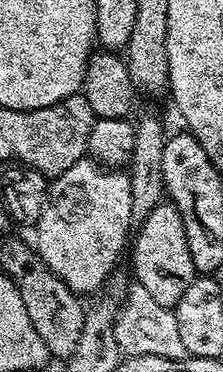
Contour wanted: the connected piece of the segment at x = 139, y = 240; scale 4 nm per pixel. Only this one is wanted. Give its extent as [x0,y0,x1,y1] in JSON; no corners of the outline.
[130,203,198,309]

